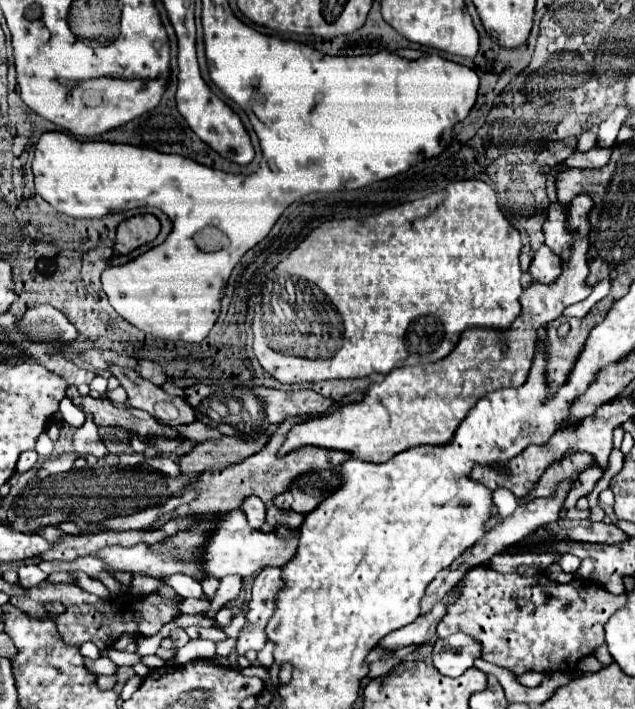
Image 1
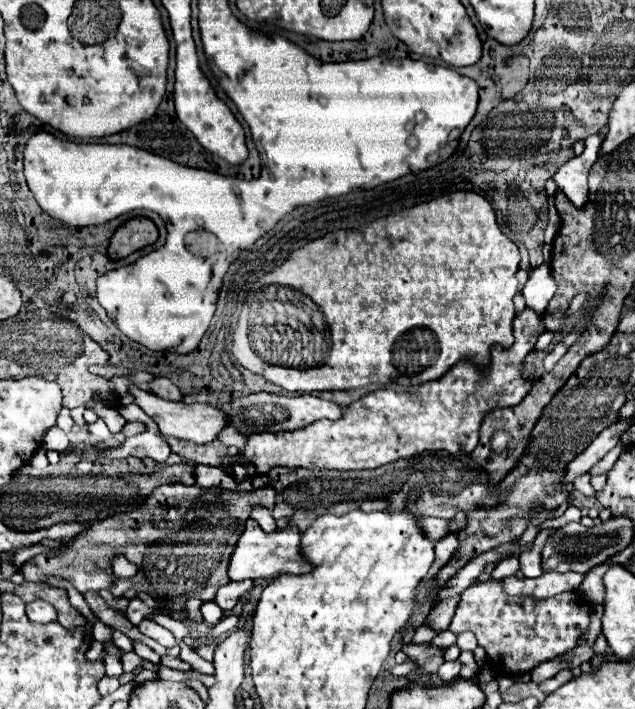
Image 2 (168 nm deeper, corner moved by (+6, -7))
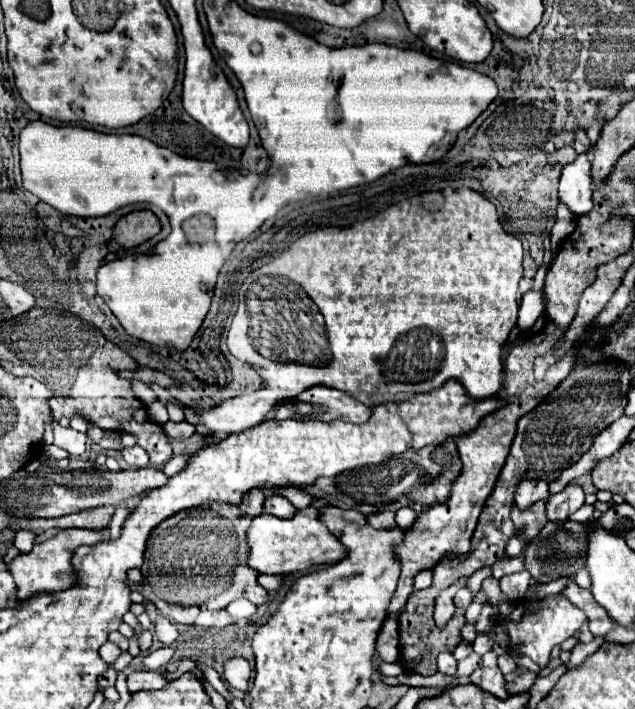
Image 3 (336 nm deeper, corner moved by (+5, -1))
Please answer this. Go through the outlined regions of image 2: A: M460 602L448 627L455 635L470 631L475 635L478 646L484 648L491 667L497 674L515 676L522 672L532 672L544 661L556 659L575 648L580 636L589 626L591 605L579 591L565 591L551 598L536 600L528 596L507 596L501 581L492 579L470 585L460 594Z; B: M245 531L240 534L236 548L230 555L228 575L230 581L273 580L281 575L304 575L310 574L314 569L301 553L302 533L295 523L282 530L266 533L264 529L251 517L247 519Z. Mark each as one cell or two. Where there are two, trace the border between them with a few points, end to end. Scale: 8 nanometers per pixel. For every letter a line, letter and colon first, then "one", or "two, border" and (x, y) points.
A: one
B: one

